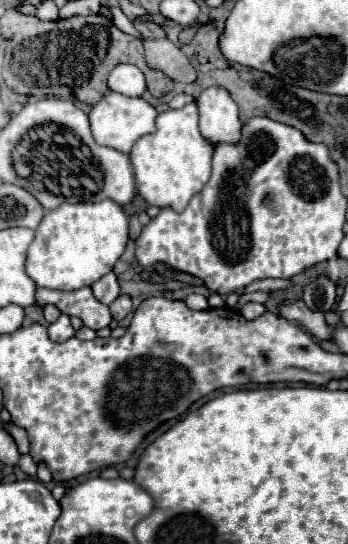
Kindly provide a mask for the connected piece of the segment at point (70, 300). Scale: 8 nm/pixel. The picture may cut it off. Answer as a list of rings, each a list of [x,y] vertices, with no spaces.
[[[38,287],[36,305],[56,305],[64,315],[78,315],[84,321],[84,325],[94,331],[108,327],[112,321],[108,307],[92,295],[90,287],[82,287],[76,291],[52,291]]]

